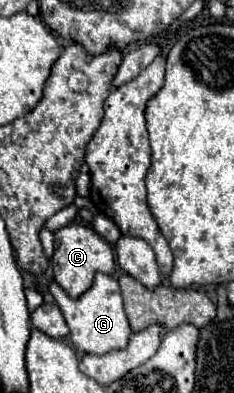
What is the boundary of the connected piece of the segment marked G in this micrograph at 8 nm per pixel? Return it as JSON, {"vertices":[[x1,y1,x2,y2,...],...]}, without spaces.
{"vertices":[[96,273,94,275,94,283,92,287,82,293,78,299,72,299,66,295,66,291,52,283,48,287,48,291,54,295,56,305,60,307,68,327,70,327,70,339,72,345,82,351,82,353,108,353,112,349,122,349,128,343,128,337,132,333,128,317,124,313,124,305,122,305,122,295,120,295,120,285,112,275,106,273]]}

